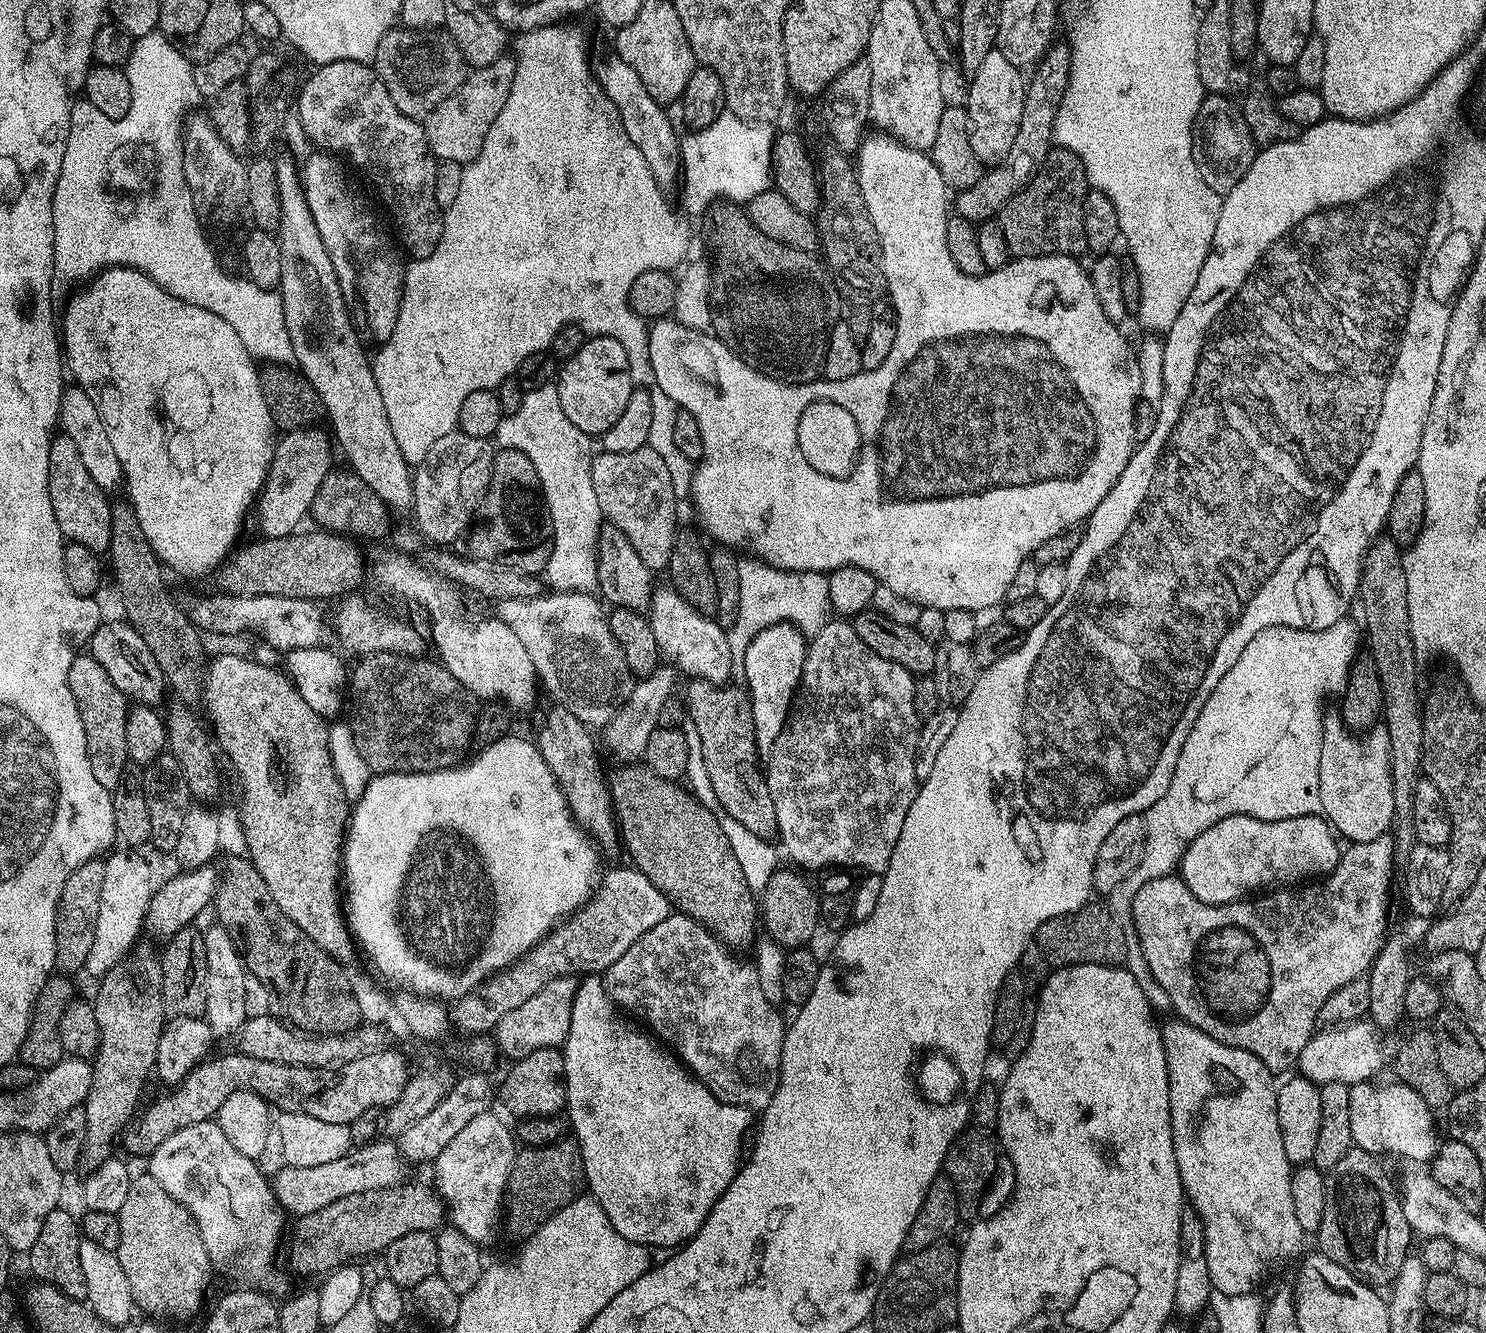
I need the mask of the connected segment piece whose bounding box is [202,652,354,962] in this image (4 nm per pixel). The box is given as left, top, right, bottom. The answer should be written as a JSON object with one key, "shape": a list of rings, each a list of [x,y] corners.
{"shape":[[[228,652],[225,656],[216,656],[207,661],[204,669],[204,695],[202,697],[202,708],[208,711],[206,715],[207,723],[214,733],[215,743],[222,753],[223,759],[232,763],[232,768],[236,771],[236,784],[240,787],[240,828],[244,831],[244,844],[248,847],[246,852],[247,859],[262,874],[262,882],[270,886],[270,894],[274,894],[274,902],[294,922],[304,931],[313,942],[330,956],[335,956],[337,960],[347,961],[347,956],[354,952],[354,940],[350,935],[350,929],[342,915],[342,908],[336,905],[336,883],[339,885],[342,880],[342,849],[346,839],[346,829],[348,827],[348,817],[350,815],[350,801],[342,788],[342,782],[339,781],[338,774],[335,773],[334,762],[331,760],[331,752],[328,749],[329,729],[325,721],[320,718],[314,710],[310,710],[298,689],[292,683],[287,675],[281,671],[275,672],[275,667],[267,664],[259,664],[255,658],[248,660],[244,656],[235,656]]]}

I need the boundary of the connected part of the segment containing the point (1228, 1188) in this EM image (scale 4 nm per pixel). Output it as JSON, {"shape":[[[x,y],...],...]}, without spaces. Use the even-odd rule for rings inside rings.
{"shape":[[[1172,1018],[1172,1021],[1167,1025],[1166,1023],[1162,1028],[1162,1035],[1164,1038],[1164,1049],[1166,1050],[1166,1066],[1168,1067],[1168,1085],[1170,1086],[1170,1118],[1172,1119],[1172,1137],[1174,1138],[1174,1154],[1178,1162],[1178,1170],[1180,1177],[1184,1183],[1184,1194],[1187,1203],[1196,1210],[1206,1230],[1206,1266],[1210,1266],[1210,1278],[1212,1279],[1212,1286],[1215,1291],[1226,1294],[1227,1296],[1247,1296],[1257,1291],[1256,1287],[1275,1270],[1279,1264],[1284,1264],[1296,1251],[1300,1248],[1300,1243],[1306,1240],[1306,1234],[1302,1230],[1302,1226],[1298,1226],[1298,1218],[1294,1214],[1294,1198],[1290,1198],[1290,1182],[1292,1181],[1292,1174],[1294,1171],[1293,1165],[1289,1164],[1286,1158],[1286,1150],[1282,1150],[1282,1134],[1278,1130],[1278,1114],[1276,1113],[1276,1089],[1277,1085],[1272,1084],[1274,1080],[1273,1073],[1268,1071],[1268,1067],[1262,1063],[1258,1058],[1254,1058],[1254,1054],[1250,1054],[1246,1050],[1238,1050],[1226,1046],[1222,1042],[1218,1042],[1214,1038],[1210,1038],[1210,1034],[1202,1034],[1202,1030],[1198,1030],[1192,1024],[1188,1024],[1185,1020],[1179,1018]]]}

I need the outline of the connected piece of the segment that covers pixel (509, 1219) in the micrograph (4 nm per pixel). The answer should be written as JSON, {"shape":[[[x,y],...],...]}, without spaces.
{"shape":[[[569,1134],[558,1142],[530,1148],[521,1147],[508,1175],[506,1228],[516,1236],[531,1237],[558,1210],[565,1208],[585,1191],[584,1159],[580,1142]]]}

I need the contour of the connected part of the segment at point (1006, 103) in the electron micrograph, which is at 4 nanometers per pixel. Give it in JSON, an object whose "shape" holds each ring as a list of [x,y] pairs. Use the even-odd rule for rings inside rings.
{"shape":[[[993,51],[982,58],[978,70],[971,73],[972,85],[968,88],[968,133],[970,146],[979,158],[981,165],[997,164],[1006,154],[1010,154],[1010,146],[1014,146],[1014,138],[1018,134],[1018,122],[1022,122],[1022,106],[1026,80],[1021,69],[1014,67],[1006,58],[1006,54]]]}

